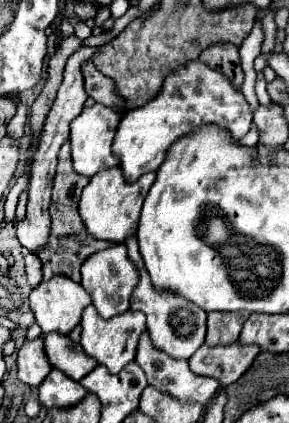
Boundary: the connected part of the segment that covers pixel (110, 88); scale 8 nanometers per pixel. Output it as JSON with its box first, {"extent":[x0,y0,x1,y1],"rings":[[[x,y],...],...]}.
{"extent":[82,61,126,111],"rings":[[[92,61],[84,63],[82,67],[82,77],[84,77],[84,89],[86,93],[96,101],[96,103],[102,103],[102,105],[108,105],[108,107],[120,107],[122,111],[126,111],[124,107],[124,101],[114,93],[114,81],[108,79],[106,75],[102,75]]]}

